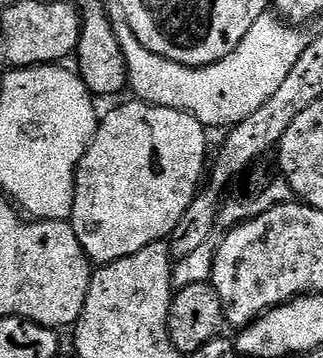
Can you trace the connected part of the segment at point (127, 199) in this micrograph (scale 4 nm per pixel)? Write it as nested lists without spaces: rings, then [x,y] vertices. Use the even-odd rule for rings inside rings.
[[[132,103],[113,109],[104,120],[102,117],[98,121],[91,145],[75,169],[75,197],[69,223],[87,259],[99,266],[129,258],[129,254],[137,254],[145,246],[166,241],[194,202],[209,164],[208,133],[200,120],[181,110]]]

